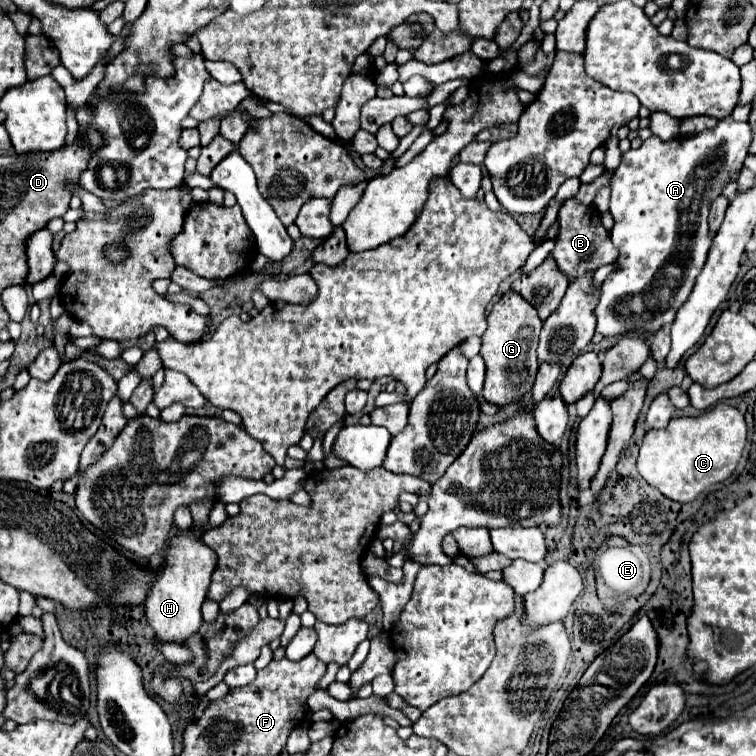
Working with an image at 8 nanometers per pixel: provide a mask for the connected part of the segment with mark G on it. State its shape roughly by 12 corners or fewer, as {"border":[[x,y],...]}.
{"border":[[509,290],[487,316],[481,396],[519,402],[539,368],[543,322]]}

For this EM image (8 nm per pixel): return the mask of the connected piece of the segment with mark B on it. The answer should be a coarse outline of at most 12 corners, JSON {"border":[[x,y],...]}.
{"border":[[567,200],[551,252],[569,278],[617,260],[593,206]]}

